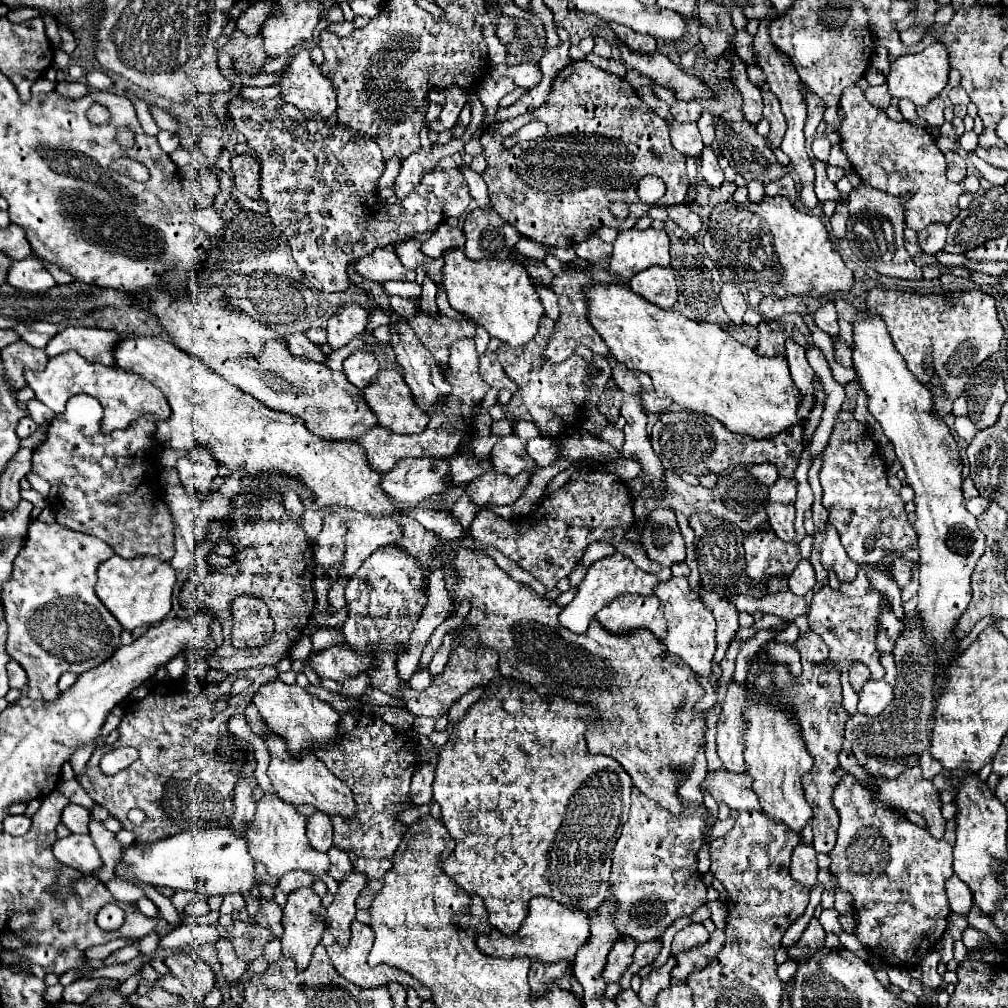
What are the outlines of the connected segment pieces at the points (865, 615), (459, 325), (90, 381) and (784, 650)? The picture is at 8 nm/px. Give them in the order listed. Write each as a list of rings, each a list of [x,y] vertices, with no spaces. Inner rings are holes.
[[[829,586],[821,588],[811,602],[809,612],[809,628],[813,628],[829,646],[829,660],[835,664],[839,672],[849,672],[855,660],[863,662],[871,670],[871,678],[879,680],[885,676],[885,668],[879,664],[879,650],[875,646],[877,636],[877,616],[881,612],[883,596],[879,592],[867,592],[861,598],[845,598]]]
[[[417,312],[413,318],[413,330],[423,346],[435,356],[439,364],[447,364],[449,360],[449,346],[461,338],[475,338],[475,324],[471,320],[453,320],[443,314],[437,318],[429,318],[425,312]]]
[[[63,352],[59,356],[49,358],[47,368],[43,372],[25,370],[25,380],[29,388],[35,392],[37,400],[41,400],[45,406],[49,406],[53,412],[61,412],[67,404],[67,400],[75,394],[89,394],[97,398],[105,410],[105,422],[103,430],[113,432],[119,428],[127,428],[135,418],[153,414],[157,420],[167,420],[171,416],[171,408],[167,404],[167,398],[161,394],[159,388],[155,388],[151,382],[143,380],[135,372],[127,372],[119,366],[103,366],[95,362],[87,362],[77,352]]]
[[[775,640],[767,642],[765,646],[765,654],[769,656],[771,662],[777,662],[777,664],[787,664],[789,670],[797,676],[801,674],[801,662],[799,662],[799,652],[791,646],[791,644],[779,644]]]

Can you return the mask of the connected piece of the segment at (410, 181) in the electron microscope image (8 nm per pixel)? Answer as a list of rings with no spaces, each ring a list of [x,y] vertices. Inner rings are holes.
[[[453,138],[453,140],[451,140],[449,144],[445,144],[445,146],[433,146],[431,152],[419,150],[417,154],[409,156],[409,158],[403,162],[401,172],[399,172],[397,180],[395,180],[395,196],[397,196],[399,200],[407,198],[409,192],[419,186],[423,174],[431,172],[443,156],[451,156],[451,154],[459,152],[461,148],[463,148],[463,142]]]

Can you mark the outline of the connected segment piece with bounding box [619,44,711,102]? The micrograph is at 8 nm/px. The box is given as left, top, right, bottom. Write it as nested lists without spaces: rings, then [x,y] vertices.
[[[619,44],[619,52],[627,68],[635,68],[641,74],[649,76],[651,80],[655,80],[657,84],[667,86],[669,90],[677,94],[677,100],[689,102],[695,98],[705,100],[711,96],[711,90],[699,78],[689,76],[687,72],[683,72],[679,66],[675,66],[669,58],[665,58],[659,52],[639,54],[639,52],[627,50],[627,46],[623,44]]]

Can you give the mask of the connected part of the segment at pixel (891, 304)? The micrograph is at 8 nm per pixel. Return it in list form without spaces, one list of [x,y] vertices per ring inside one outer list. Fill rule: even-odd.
[[[873,288],[867,296],[867,314],[879,314],[883,318],[897,352],[921,384],[929,384],[933,374],[939,378],[943,388],[929,386],[933,392],[933,414],[939,418],[951,414],[951,406],[955,398],[961,396],[973,370],[1001,348],[1005,334],[997,318],[995,300],[977,290],[919,296],[901,290]],[[927,362],[931,362],[931,368],[927,368]]]

